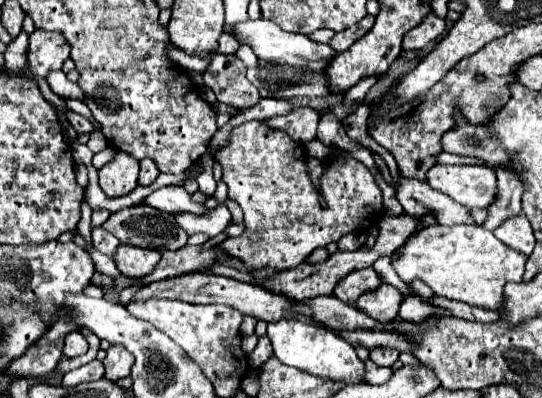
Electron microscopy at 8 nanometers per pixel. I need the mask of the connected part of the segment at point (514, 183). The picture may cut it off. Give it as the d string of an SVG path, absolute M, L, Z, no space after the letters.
M502 167L502 169L496 169L496 177L498 177L498 195L486 207L488 217L482 223L482 227L488 231L494 231L506 219L522 213L520 197L522 197L524 189L522 189L522 181L518 179L516 171Z

